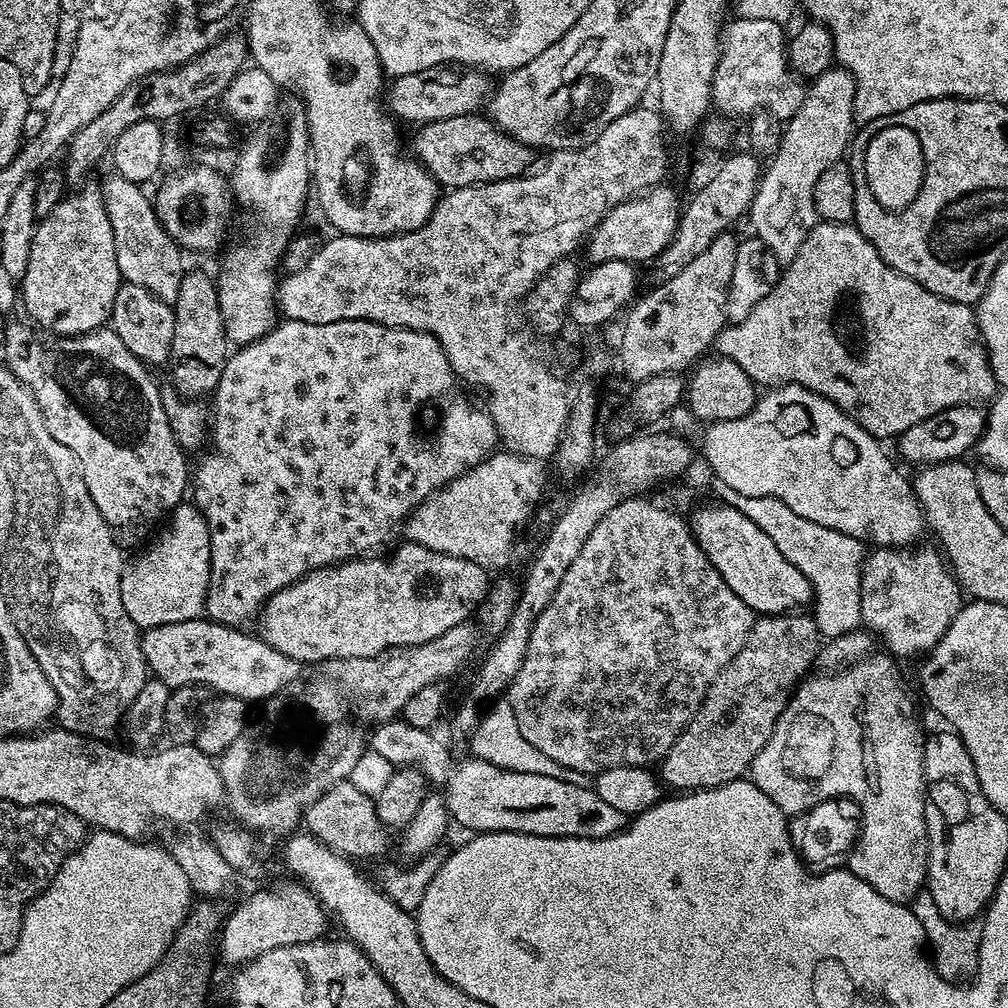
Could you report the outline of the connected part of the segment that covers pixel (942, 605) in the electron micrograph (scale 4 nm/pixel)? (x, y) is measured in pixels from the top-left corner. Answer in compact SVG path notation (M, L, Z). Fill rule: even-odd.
M873 547L865 555L861 570L863 627L875 634L879 643L881 640L889 648L885 649L896 658L919 657L931 652L962 607L962 589L945 557L935 547L920 547Z

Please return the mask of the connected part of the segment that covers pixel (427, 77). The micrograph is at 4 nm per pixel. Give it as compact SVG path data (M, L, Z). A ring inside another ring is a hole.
M448 66L416 71L414 74L395 77L391 81L386 92L386 104L397 119L408 120L413 124L471 115L485 105L490 94L492 86L485 76L487 75L479 69L462 68L456 71Z

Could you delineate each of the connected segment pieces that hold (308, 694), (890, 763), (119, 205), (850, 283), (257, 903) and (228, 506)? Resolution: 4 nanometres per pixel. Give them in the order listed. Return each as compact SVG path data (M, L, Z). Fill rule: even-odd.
M465 622L454 626L454 630L446 630L446 634L442 634L438 638L434 638L430 642L422 642L421 644L411 644L408 648L390 648L387 652L381 652L379 656L371 656L370 658L342 658L341 660L326 660L321 664L315 665L312 672L303 677L291 690L277 693L276 696L267 698L264 708L264 724L260 724L257 728L252 726L245 727L241 735L231 742L230 746L225 749L223 755L219 757L218 767L220 777L224 783L223 799L226 801L226 808L237 816L239 823L244 828L251 830L253 833L265 832L268 836L280 836L279 838L287 838L301 827L304 811L314 803L318 798L322 798L322 794L326 794L326 790L330 790L330 786L345 783L351 777L354 766L358 766L358 758L362 758L362 754L370 744L370 729L373 726L384 724L390 720L397 719L403 713L406 702L410 702L415 692L422 690L422 686L430 686L437 682L447 681L447 676L452 676L459 670L460 666L467 662L472 656L472 647L476 644L476 632L471 628L471 623Z
M869 654L863 660L849 663L839 670L828 670L820 674L824 676L809 675L793 691L788 703L784 706L783 714L778 718L778 722L766 742L766 746L762 746L762 750L754 758L750 769L750 779L758 786L758 790L762 790L762 794L766 794L766 798L770 798L770 802L774 802L774 806L778 806L778 810L782 810L789 818L795 818L801 813L810 811L816 804L822 803L824 800L848 797L856 801L860 808L862 827L859 829L859 837L847 857L846 867L849 872L862 878L862 882L866 882L874 890L878 890L878 894L882 894L882 898L890 898L895 904L902 904L911 901L925 887L928 875L928 831L924 821L924 794L926 791L924 741L926 736L925 733L920 733L920 724L916 721L916 708L912 705L912 700L908 697L903 682L900 681L900 672L896 669L897 661L888 654L876 655Z
M109 174L102 183L104 193L104 205L106 214L110 216L110 226L114 230L114 250L118 254L118 270L121 277L129 284L137 284L155 294L159 300L175 305L178 298L178 286L182 282L186 271L186 265L180 255L182 249L175 240L170 238L170 234L160 224L160 219L156 217L156 209L153 201L144 193L145 189L141 185L130 182L126 178Z
M817 222L810 230L806 242L802 242L798 254L781 271L780 278L770 290L770 294L766 294L766 298L762 298L762 302L758 302L758 306L754 306L754 310L750 310L750 314L746 314L742 322L724 327L716 336L714 348L719 355L738 362L738 366L742 366L746 374L750 374L750 378L757 386L800 384L804 388L814 390L830 402L837 404L850 419L857 420L871 436L877 438L885 438L884 436L898 438L903 432L910 430L910 426L918 426L918 422L942 410L950 410L950 406L983 405L991 401L998 391L998 385L992 373L992 364L988 361L988 350L980 337L980 327L976 321L973 305L930 294L930 290L918 286L914 278L906 278L906 274L891 268L882 258L882 254L874 250L874 246L852 222L846 224Z
M299 882L276 884L269 892L256 892L248 896L244 904L223 917L218 933L218 956L228 964L243 966L249 960L266 954L266 950L278 950L278 946L309 944L311 940L321 939L324 932L326 909L309 888Z
M284 320L277 323L272 329L261 338L254 341L253 344L245 344L237 347L235 351L229 355L226 366L222 370L222 378L218 382L215 392L211 393L210 400L210 444L216 447L216 452L208 452L200 461L195 461L194 471L190 476L190 496L194 501L196 508L204 516L206 526L209 527L210 536L210 574L209 588L205 596L204 612L207 619L215 620L218 624L226 624L229 626L244 626L248 619L255 617L263 608L264 603L269 600L278 590L282 590L286 586L290 586L294 581L300 580L303 576L315 570L315 568L330 568L337 564L343 564L345 560L354 560L365 554L372 554L377 551L379 544L393 543L392 535L398 532L398 529L407 520L408 515L422 503L430 494L434 494L444 484L449 484L454 478L458 478L463 472L468 472L474 466L478 466L481 462L497 451L496 435L498 429L491 415L483 407L475 408L470 401L464 396L456 393L456 384L458 385L458 377L453 372L450 362L446 358L446 350L438 342L438 338L434 338L429 332L419 332L418 330L410 330L409 328L395 328L394 326L386 326L378 322L370 322L369 320L343 320L342 322L330 322L329 324L315 324L314 322L298 322L297 320ZM423 404L441 404L444 407L444 429L440 432L440 437L435 440L432 436L423 436L420 428L416 425L416 415L420 412Z

